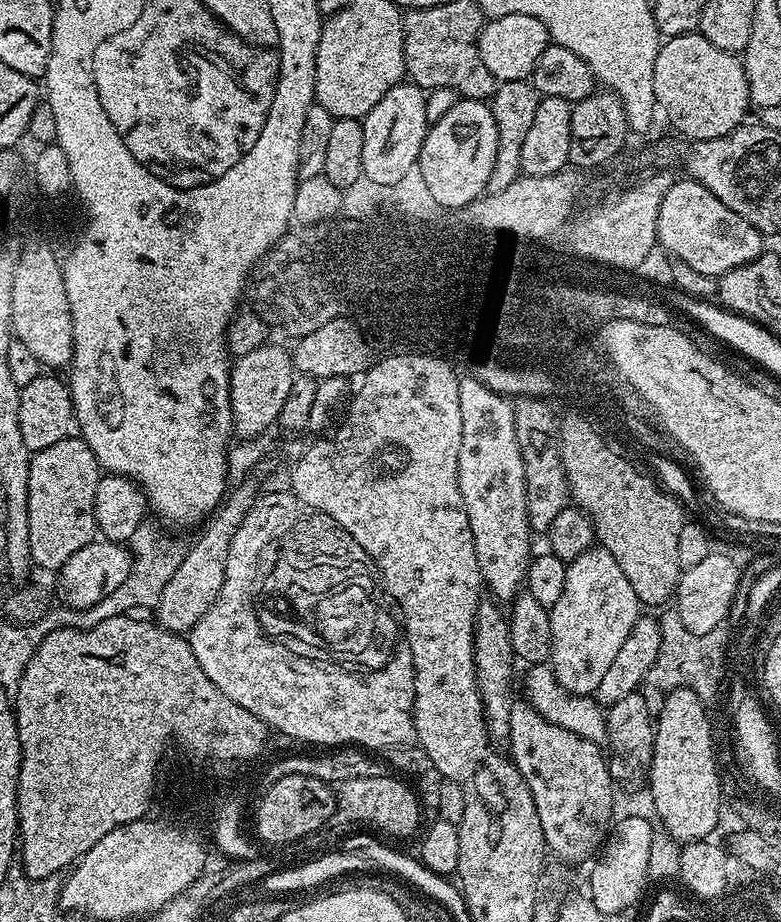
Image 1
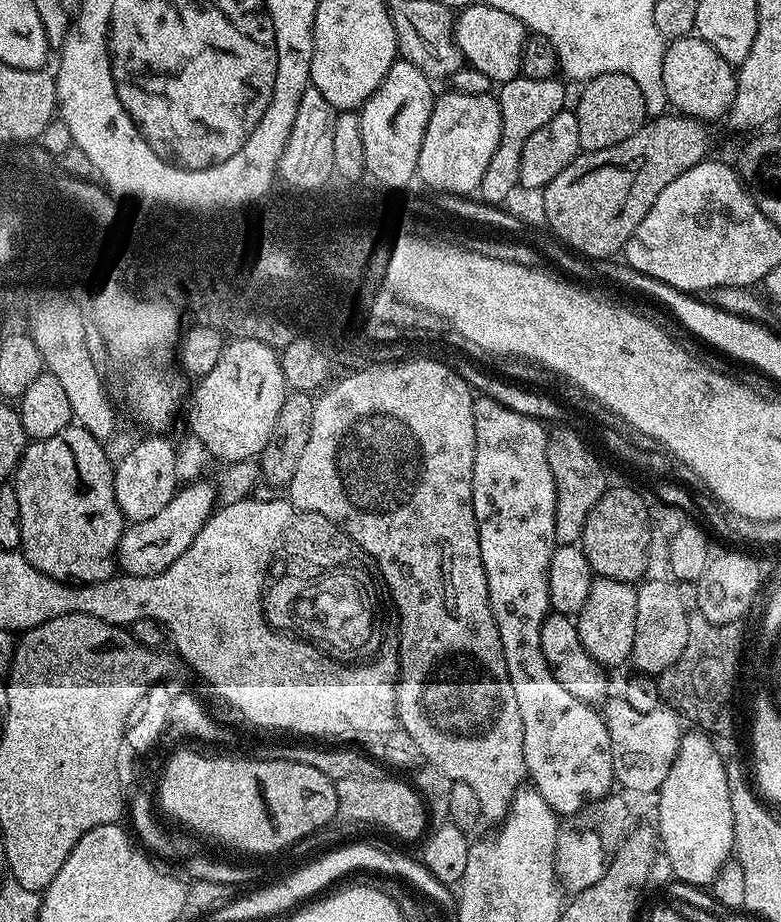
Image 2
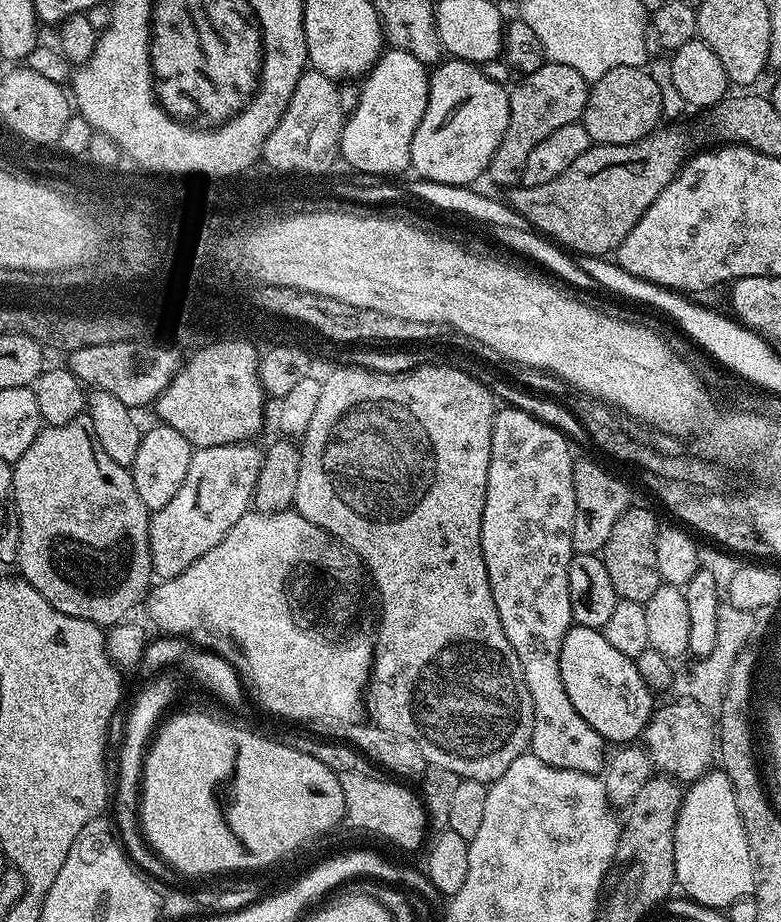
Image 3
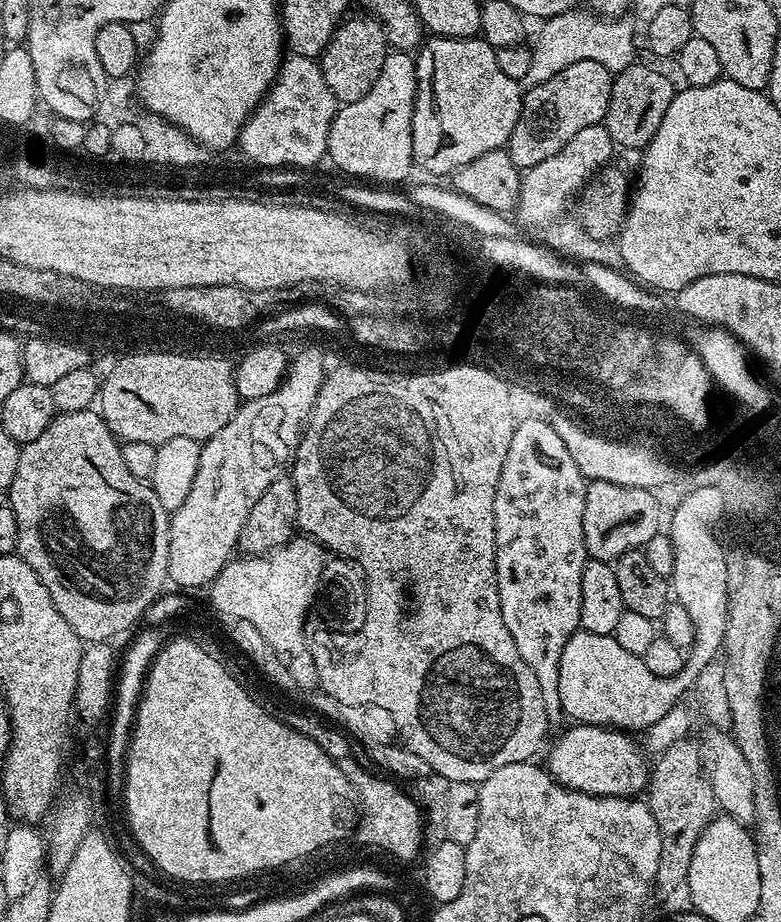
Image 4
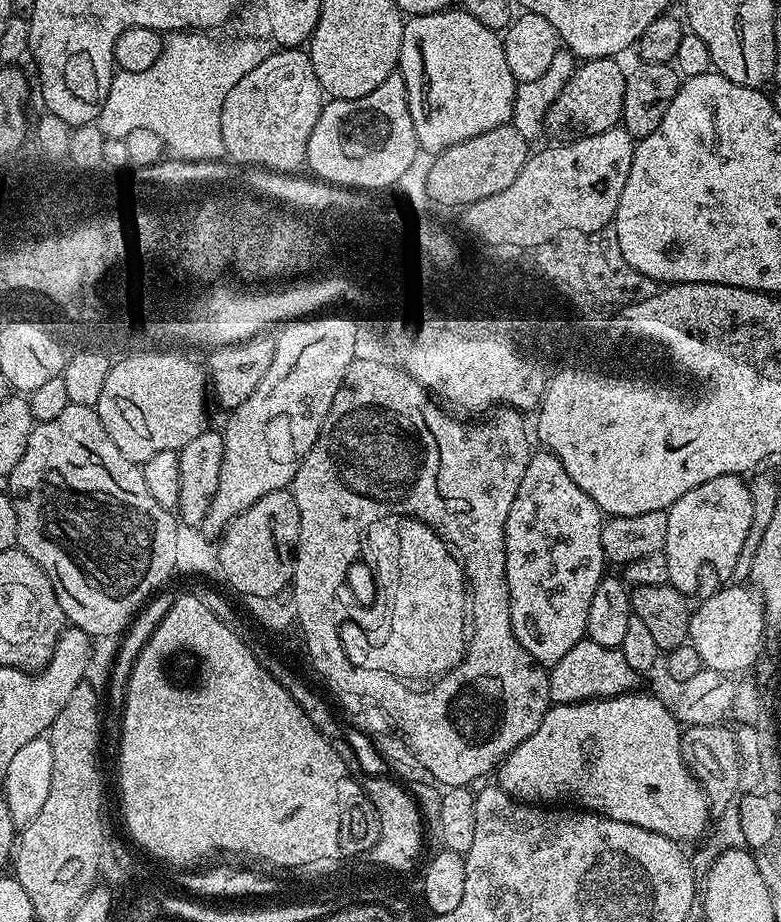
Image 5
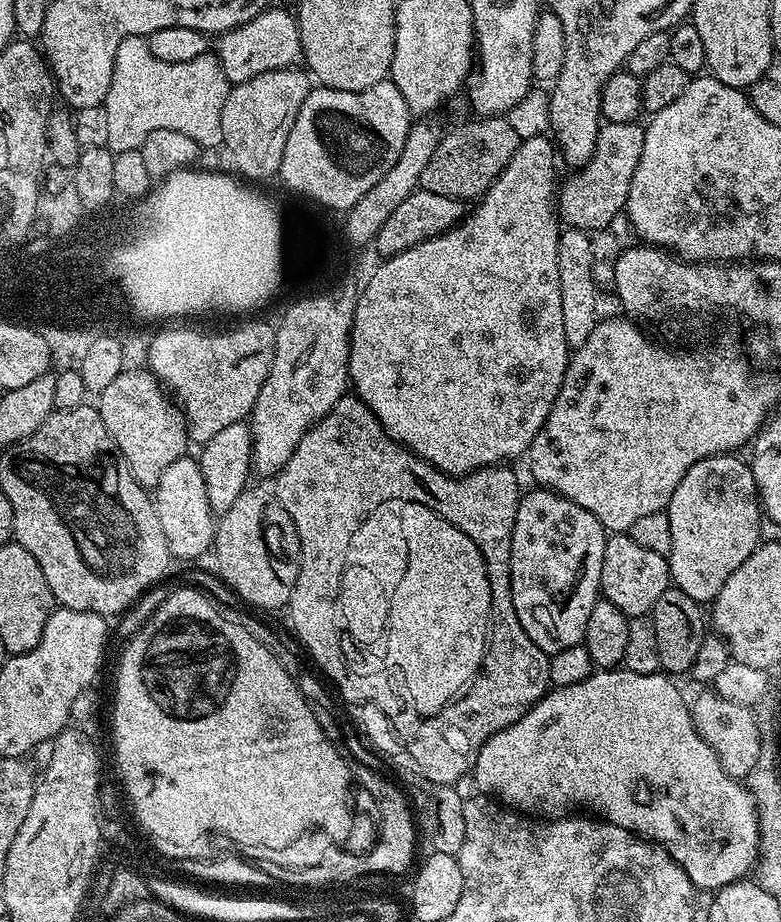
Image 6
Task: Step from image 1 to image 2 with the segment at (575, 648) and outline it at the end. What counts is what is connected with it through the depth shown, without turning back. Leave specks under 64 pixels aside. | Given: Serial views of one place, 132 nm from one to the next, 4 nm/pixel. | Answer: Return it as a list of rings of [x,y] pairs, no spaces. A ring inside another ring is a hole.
[[[593,579],[590,598],[582,606],[580,615],[575,617],[578,638],[582,646],[598,663],[629,663],[634,646],[634,626],[636,625],[636,588],[617,580]]]

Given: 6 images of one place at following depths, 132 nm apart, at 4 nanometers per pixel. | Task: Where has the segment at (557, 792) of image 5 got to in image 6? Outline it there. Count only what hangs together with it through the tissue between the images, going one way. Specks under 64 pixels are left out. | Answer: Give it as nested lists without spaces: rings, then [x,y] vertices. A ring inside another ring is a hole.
[[[596,670],[582,682],[574,682],[574,686],[552,688],[521,720],[514,722],[514,726],[498,730],[498,734],[491,736],[482,746],[482,750],[478,750],[476,764],[470,773],[470,780],[476,783],[475,791],[481,796],[495,798],[499,803],[532,818],[550,821],[562,820],[573,814],[591,814],[614,826],[622,826],[667,850],[683,866],[693,889],[696,890],[725,888],[736,880],[745,879],[755,869],[760,856],[760,826],[756,801],[741,781],[735,780],[730,774],[726,774],[726,770],[722,770],[720,756],[714,754],[714,750],[710,750],[710,746],[698,734],[692,721],[689,701],[684,701],[684,696],[676,689],[675,683],[677,684],[675,679],[660,672],[634,674],[627,670]]]

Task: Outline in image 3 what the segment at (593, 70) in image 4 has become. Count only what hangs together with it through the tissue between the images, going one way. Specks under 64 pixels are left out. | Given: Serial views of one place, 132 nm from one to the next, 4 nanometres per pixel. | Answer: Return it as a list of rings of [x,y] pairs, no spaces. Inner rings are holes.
[[[546,62],[538,70],[527,73],[521,80],[524,81],[516,89],[513,87],[509,91],[510,122],[506,122],[506,134],[502,134],[502,142],[498,142],[498,150],[494,150],[494,158],[490,158],[486,173],[487,179],[492,179],[501,190],[507,190],[521,183],[526,158],[530,158],[534,146],[538,146],[542,138],[554,134],[554,130],[577,123],[583,117],[588,101],[589,81],[584,80],[582,74],[578,74],[578,70],[573,70],[570,66]]]

